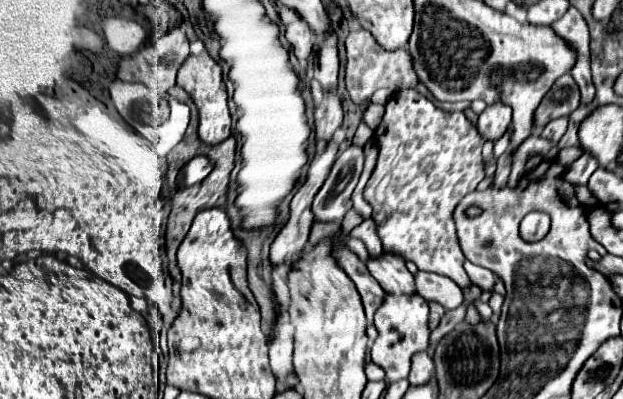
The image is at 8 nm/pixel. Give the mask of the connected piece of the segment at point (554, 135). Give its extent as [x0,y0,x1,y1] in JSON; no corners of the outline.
[541,117,567,143]

